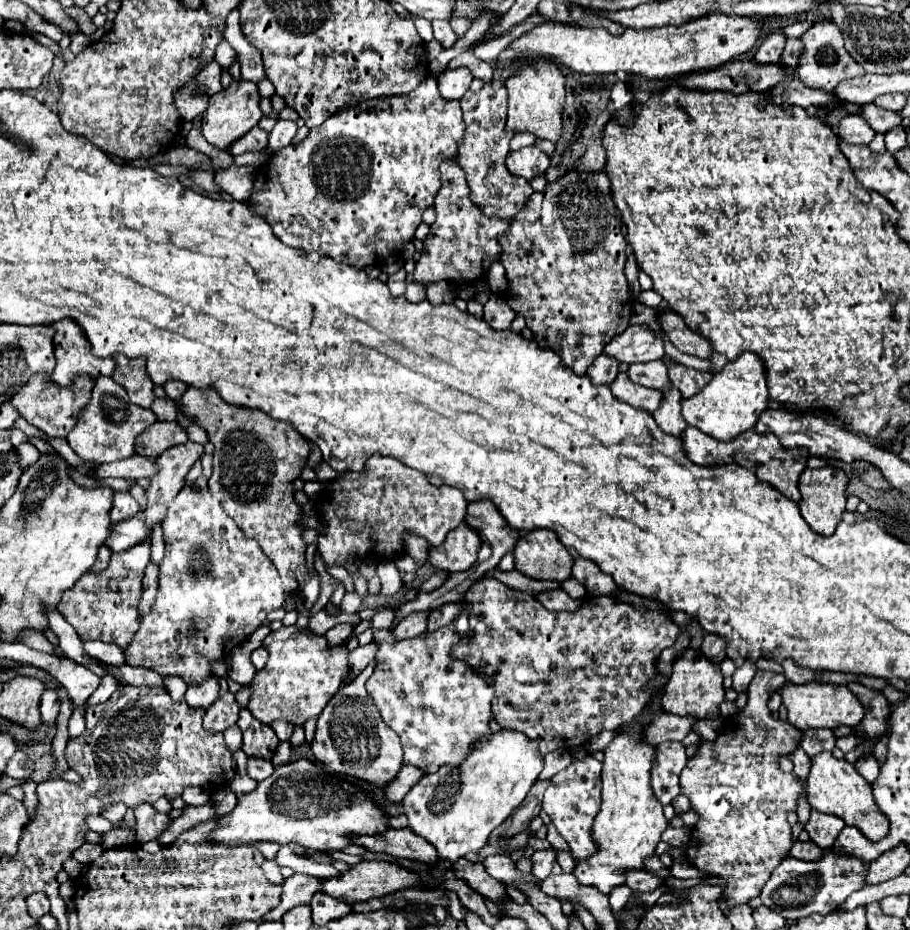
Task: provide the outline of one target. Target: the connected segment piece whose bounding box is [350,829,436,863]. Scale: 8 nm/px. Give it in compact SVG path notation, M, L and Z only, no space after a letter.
M386 829L386 833L370 837L354 837L354 841L350 843L374 853L388 853L400 859L414 859L424 863L436 861L436 849L410 829Z

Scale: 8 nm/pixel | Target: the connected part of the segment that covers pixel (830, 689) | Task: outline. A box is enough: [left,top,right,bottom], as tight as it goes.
[780,681,864,731]

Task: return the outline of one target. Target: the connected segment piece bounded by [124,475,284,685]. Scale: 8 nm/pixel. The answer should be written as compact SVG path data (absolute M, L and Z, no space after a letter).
M200 475L194 483L186 483L176 499L168 505L166 519L162 523L166 555L160 563L160 585L152 611L140 623L138 633L124 649L126 663L132 667L148 667L162 677L182 677L188 685L200 685L210 677L218 677L212 671L212 663L230 657L230 653L246 641L274 609L282 607L284 593L280 575L274 563L266 557L262 547L248 539L234 521L226 515L222 505L208 491L208 479Z

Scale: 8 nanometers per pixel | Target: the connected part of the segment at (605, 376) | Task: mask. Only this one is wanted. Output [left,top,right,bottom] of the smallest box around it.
[588,355,620,385]

